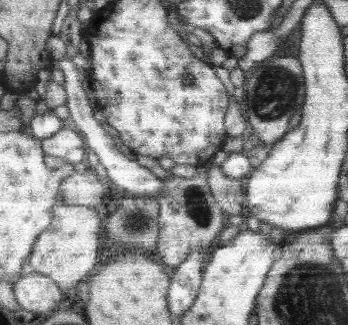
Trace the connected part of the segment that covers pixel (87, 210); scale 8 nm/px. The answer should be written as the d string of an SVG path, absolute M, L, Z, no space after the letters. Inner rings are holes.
M61 203L56 205L52 215L52 228L76 228L74 232L54 232L44 230L40 234L40 242L36 242L36 254L32 254L32 262L27 265L29 272L38 272L44 276L50 276L60 288L72 288L76 286L98 262L98 252L100 252L100 218L96 210L89 206L74 206L72 204Z

